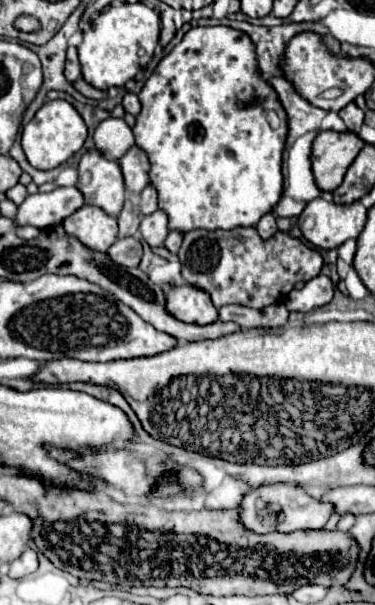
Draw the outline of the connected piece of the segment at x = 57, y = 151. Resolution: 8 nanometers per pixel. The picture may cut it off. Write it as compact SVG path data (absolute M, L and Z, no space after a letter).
M49 101L45 103L35 117L23 127L21 133L21 145L27 155L27 161L41 171L55 169L69 161L85 143L87 139L87 127L81 119L81 115L75 111L75 107L67 101Z

